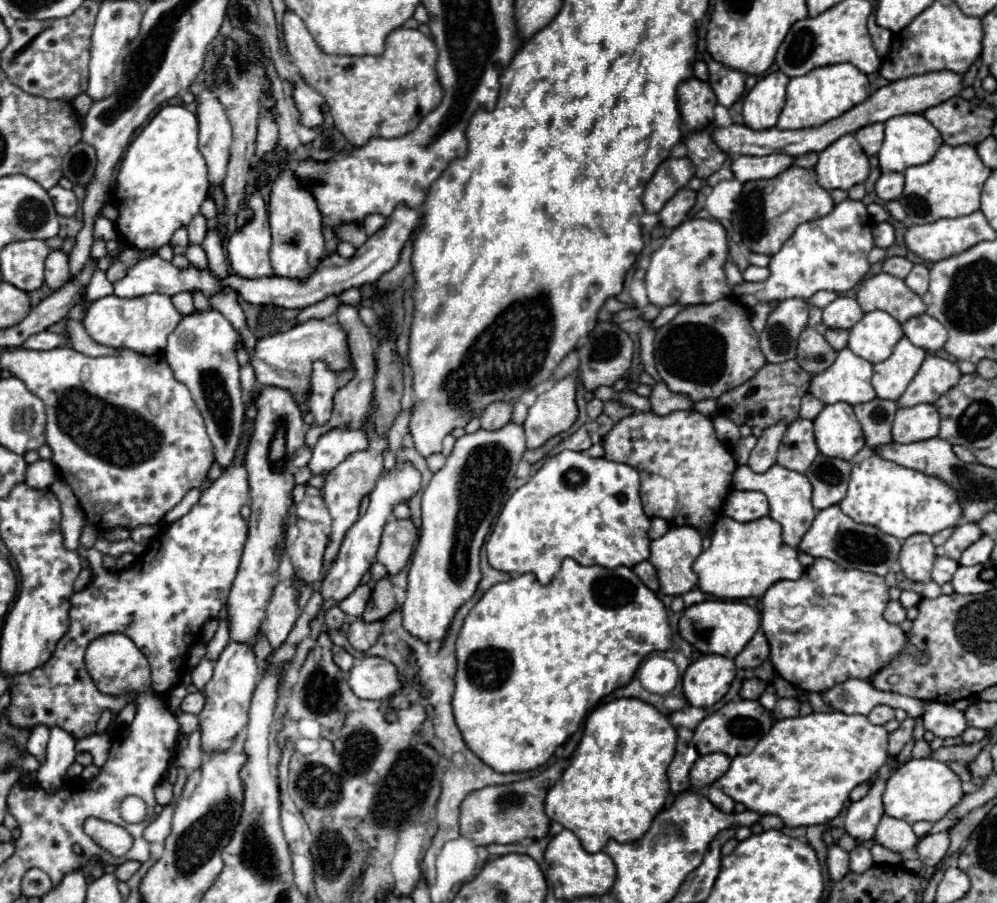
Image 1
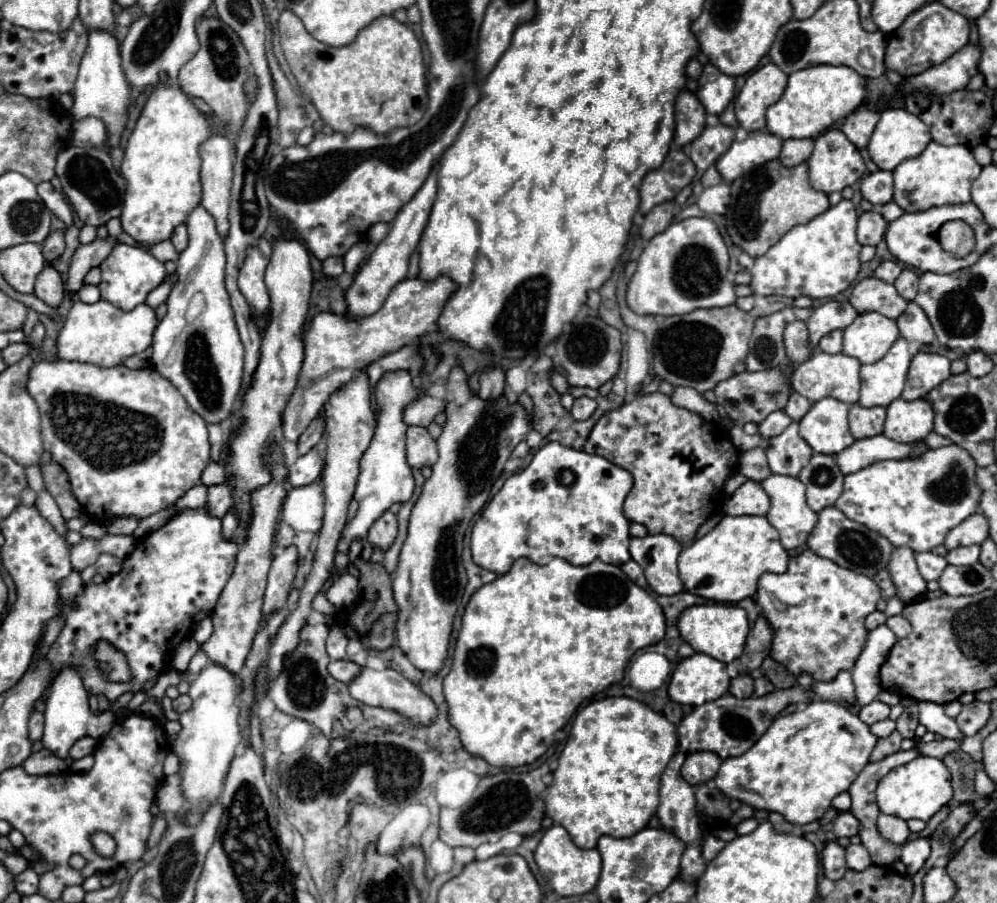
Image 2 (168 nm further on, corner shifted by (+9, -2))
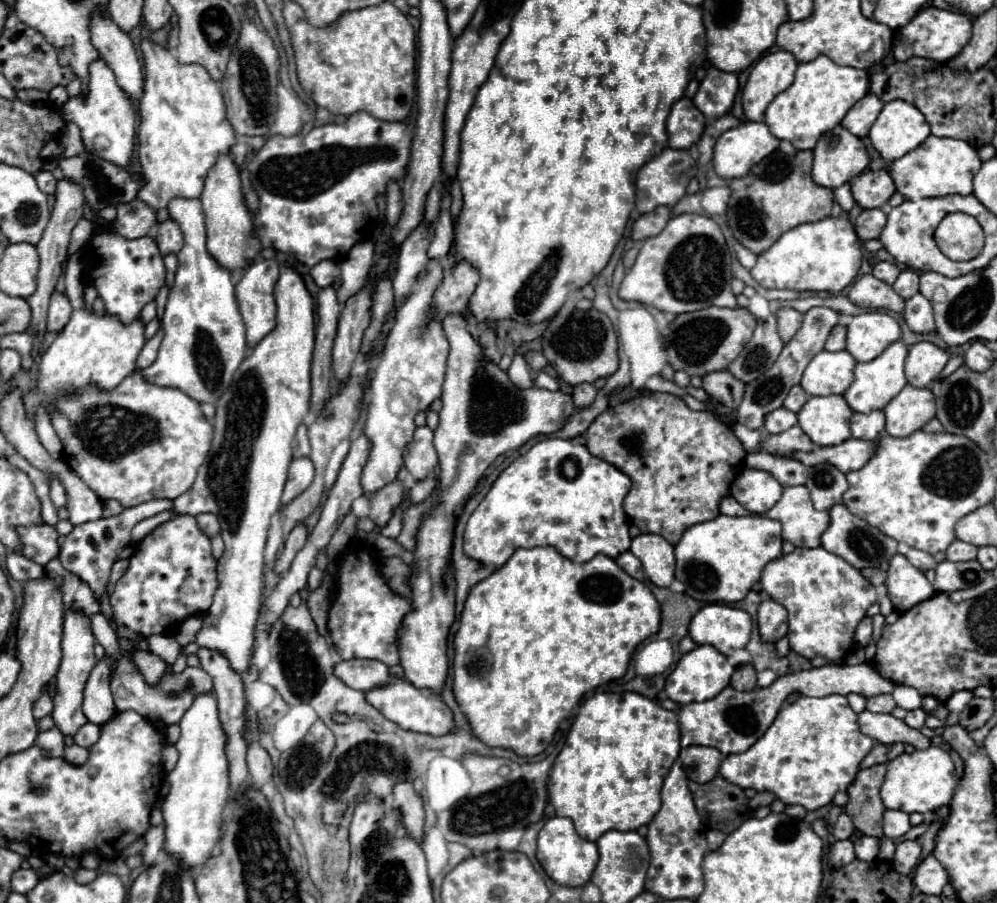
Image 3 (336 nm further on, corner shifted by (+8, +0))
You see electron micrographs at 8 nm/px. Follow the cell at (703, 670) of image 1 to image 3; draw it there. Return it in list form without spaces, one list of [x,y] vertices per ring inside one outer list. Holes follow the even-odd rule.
[[[698,645],[694,651],[686,653],[678,661],[674,671],[666,677],[664,689],[666,689],[666,695],[678,705],[686,705],[692,701],[706,701],[716,697],[716,693],[720,693],[730,685],[732,671],[734,667],[726,661],[726,657],[718,649],[712,649],[712,645]]]

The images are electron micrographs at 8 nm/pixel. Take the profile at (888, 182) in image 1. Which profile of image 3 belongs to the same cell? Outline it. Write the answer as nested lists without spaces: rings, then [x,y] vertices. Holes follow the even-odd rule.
[[[866,169],[858,177],[850,181],[850,191],[854,201],[862,209],[878,209],[888,203],[892,193],[896,191],[894,181],[888,171],[870,171]]]

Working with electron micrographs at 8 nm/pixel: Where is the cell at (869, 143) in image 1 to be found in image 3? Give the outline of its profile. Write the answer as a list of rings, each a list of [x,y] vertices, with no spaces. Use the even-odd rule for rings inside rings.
[[[868,93],[868,95],[864,95],[864,97],[846,113],[846,117],[842,119],[842,125],[844,125],[852,135],[856,135],[856,137],[866,137],[868,131],[870,131],[870,127],[872,127],[872,123],[874,123],[876,117],[878,117],[878,113],[882,111],[882,105],[884,105],[884,103],[882,103],[876,95]]]

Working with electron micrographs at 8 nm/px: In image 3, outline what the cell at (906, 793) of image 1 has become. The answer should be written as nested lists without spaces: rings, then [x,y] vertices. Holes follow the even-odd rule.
[[[928,747],[914,753],[902,753],[886,763],[888,773],[880,789],[886,809],[900,809],[904,813],[928,813],[950,803],[956,789],[956,769],[952,757],[942,747]]]

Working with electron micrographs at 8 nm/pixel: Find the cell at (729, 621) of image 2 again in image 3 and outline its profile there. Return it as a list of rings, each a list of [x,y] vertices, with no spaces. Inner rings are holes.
[[[720,603],[702,607],[690,623],[690,637],[698,645],[712,645],[726,657],[746,647],[750,631],[752,619],[746,611]]]

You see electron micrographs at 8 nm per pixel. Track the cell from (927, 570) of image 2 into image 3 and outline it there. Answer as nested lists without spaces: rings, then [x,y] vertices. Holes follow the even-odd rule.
[[[908,549],[906,559],[908,559],[914,567],[918,567],[920,571],[936,569],[936,561],[934,561],[934,557],[932,557],[930,553],[926,553],[926,551],[920,551],[920,549]]]

